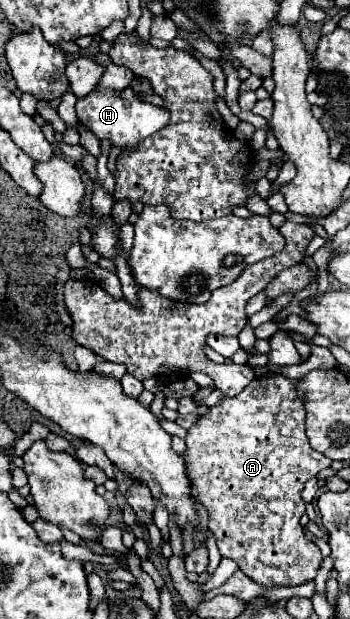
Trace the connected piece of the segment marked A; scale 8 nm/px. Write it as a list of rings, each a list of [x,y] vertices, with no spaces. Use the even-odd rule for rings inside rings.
[[[275,372],[255,376],[239,396],[223,398],[207,414],[199,416],[185,438],[185,474],[191,480],[193,498],[207,508],[207,526],[217,540],[221,556],[235,560],[239,570],[261,586],[305,584],[315,580],[323,562],[319,548],[305,540],[299,524],[301,514],[305,514],[301,492],[311,476],[331,466],[331,460],[309,446],[305,436],[305,406],[297,394],[297,384]]]

